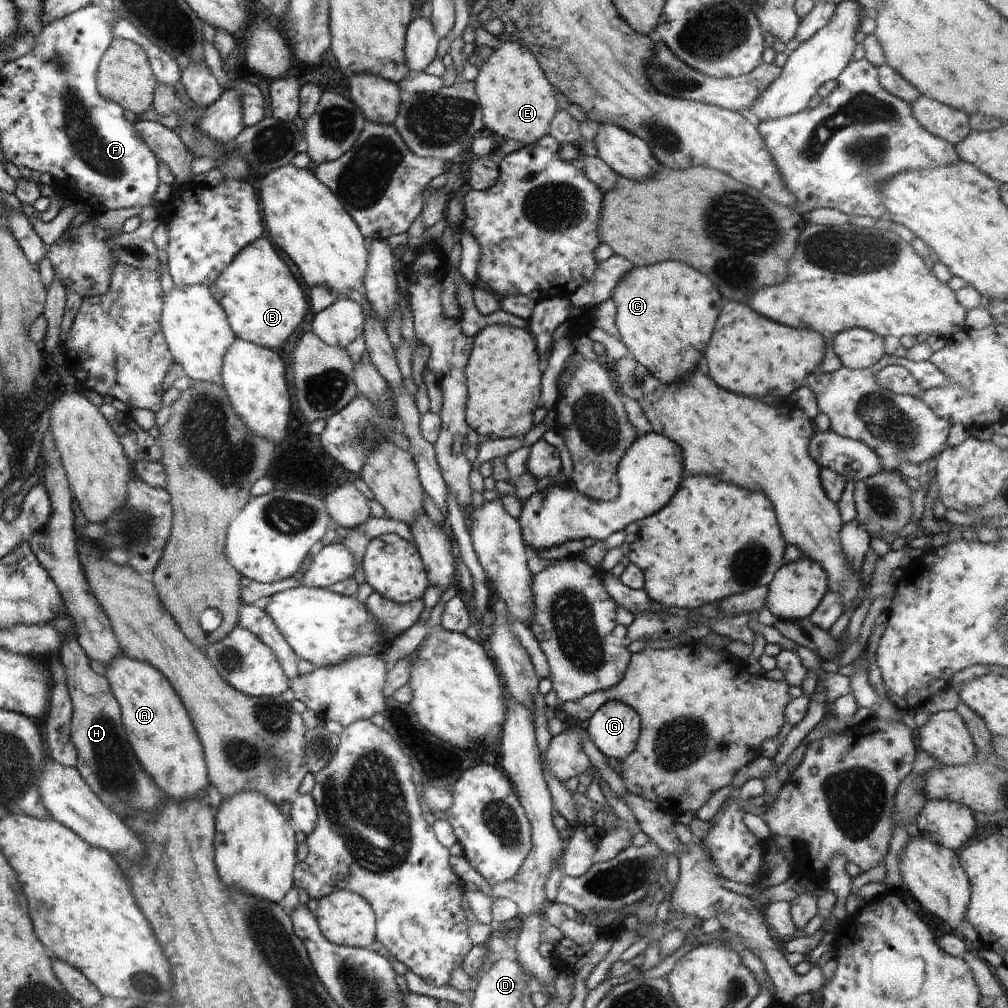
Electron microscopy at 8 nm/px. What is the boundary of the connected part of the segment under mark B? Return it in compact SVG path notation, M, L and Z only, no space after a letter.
M260 236L258 240L254 240L252 244L242 248L232 264L224 268L222 274L217 277L216 282L209 289L212 296L224 309L236 337L272 350L280 348L290 338L298 324L304 320L304 316L308 314L308 298L306 298L304 290L300 288L298 280L292 275L290 268L280 258L280 254L274 250L274 246L266 236Z

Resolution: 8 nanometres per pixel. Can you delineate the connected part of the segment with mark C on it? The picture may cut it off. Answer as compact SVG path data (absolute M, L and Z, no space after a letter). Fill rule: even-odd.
M680 261L636 266L614 287L611 299L616 304L616 326L622 344L662 384L684 381L690 372L703 366L703 354L723 309L724 298L707 276Z

